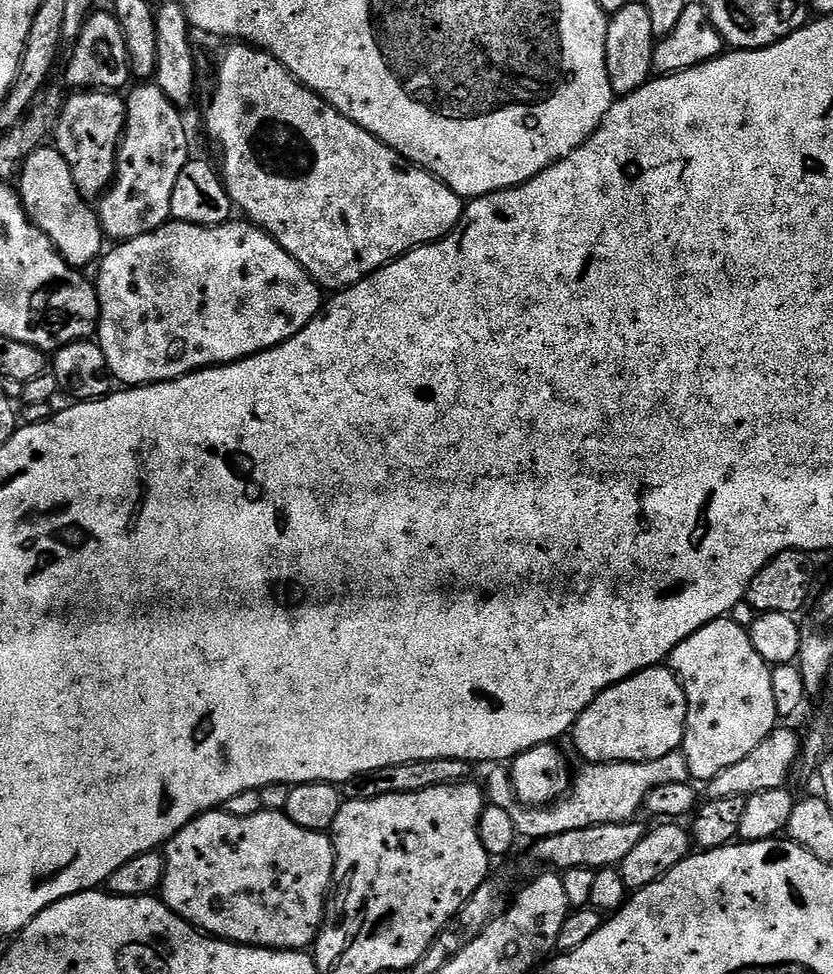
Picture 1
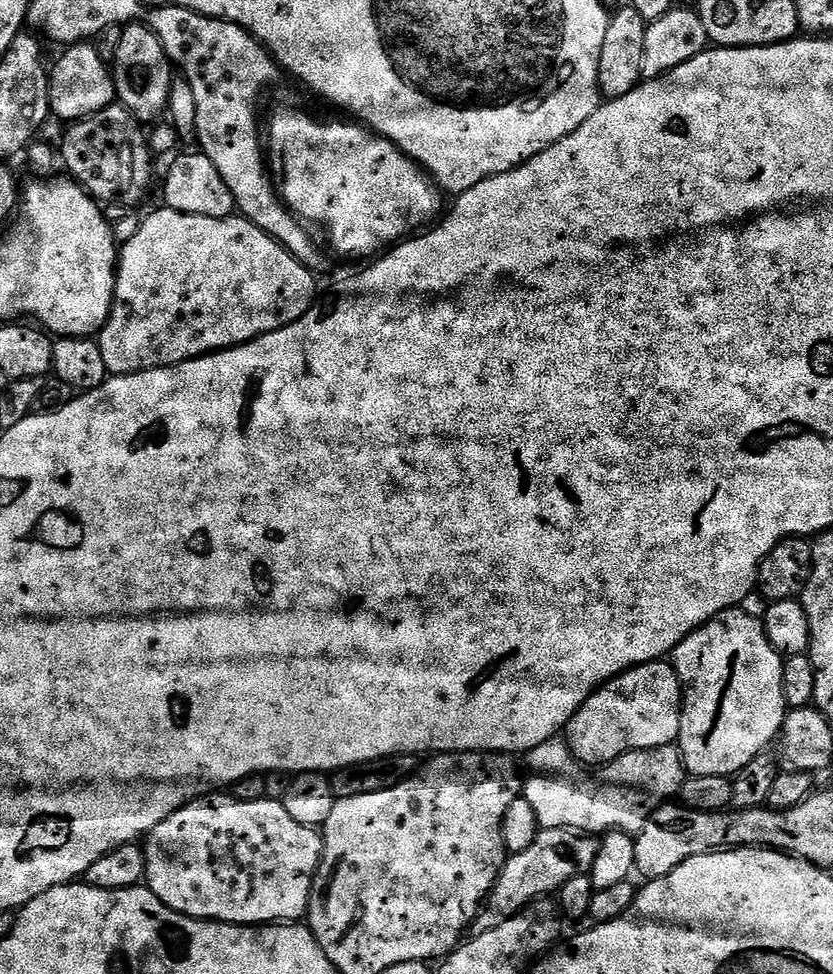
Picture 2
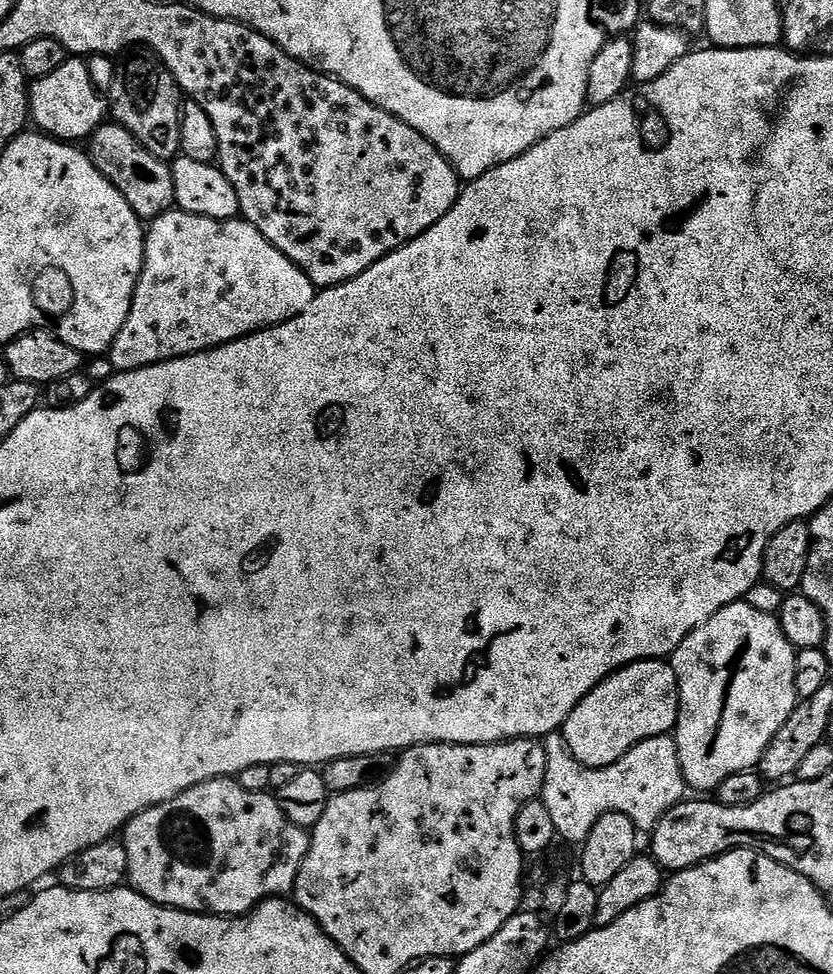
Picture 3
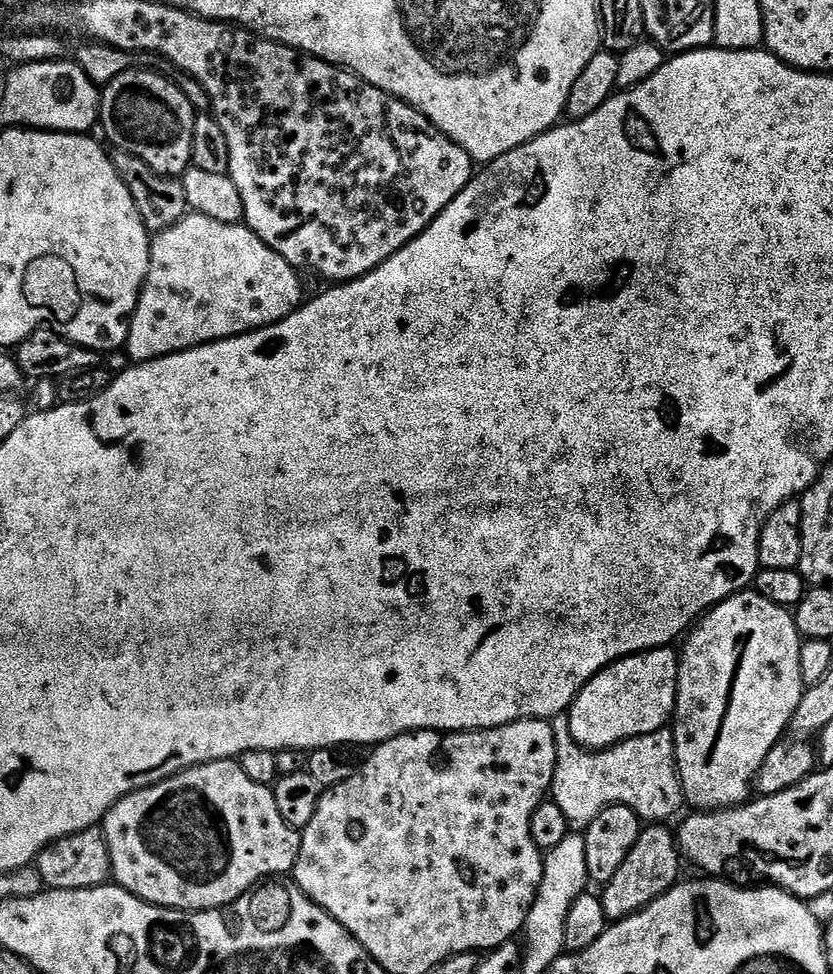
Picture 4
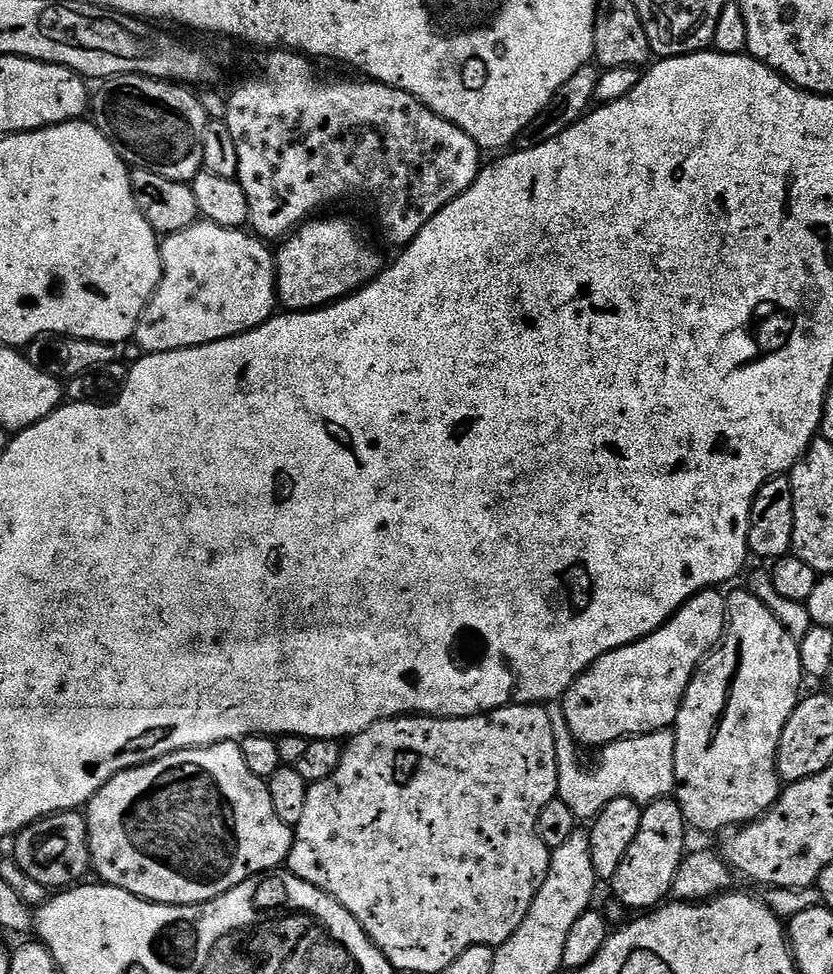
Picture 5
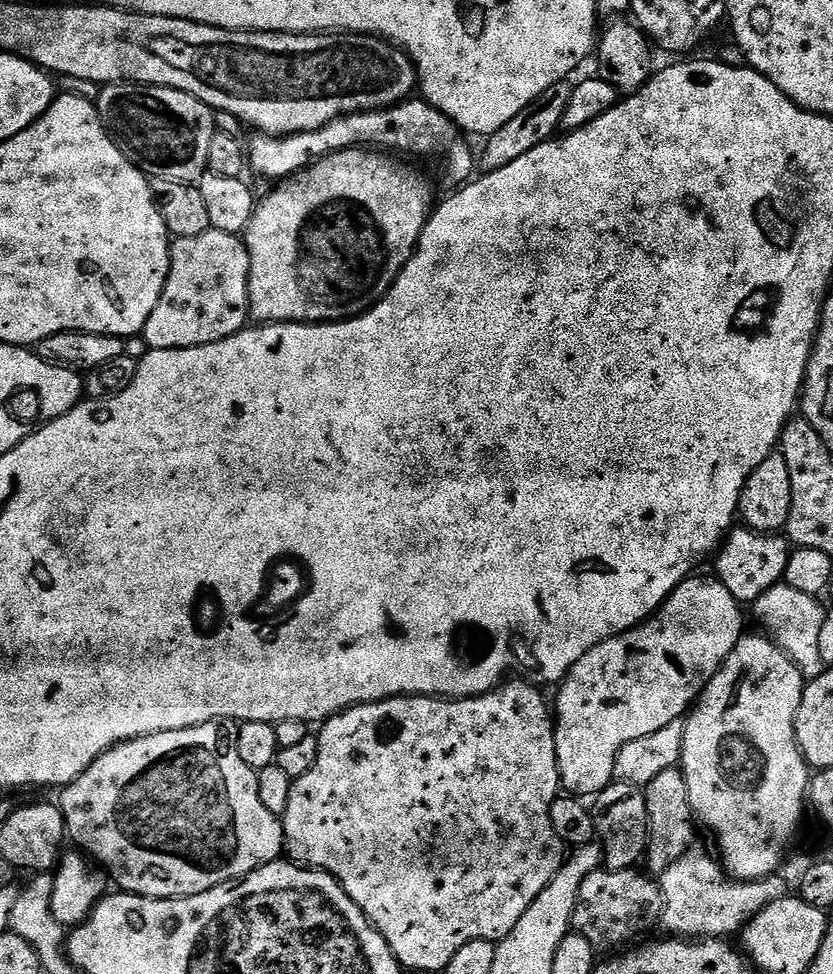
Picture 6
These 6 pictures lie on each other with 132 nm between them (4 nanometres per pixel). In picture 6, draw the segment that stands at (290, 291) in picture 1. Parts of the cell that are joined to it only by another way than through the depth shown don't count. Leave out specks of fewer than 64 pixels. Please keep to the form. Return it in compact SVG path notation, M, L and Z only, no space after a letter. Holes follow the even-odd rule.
M213 230L206 234L198 234L198 238L173 239L170 247L172 257L168 281L162 290L162 298L158 298L158 306L154 306L154 314L150 314L142 333L149 349L174 350L206 346L222 342L244 331L250 320L250 254L243 239L240 236L231 236L229 232Z

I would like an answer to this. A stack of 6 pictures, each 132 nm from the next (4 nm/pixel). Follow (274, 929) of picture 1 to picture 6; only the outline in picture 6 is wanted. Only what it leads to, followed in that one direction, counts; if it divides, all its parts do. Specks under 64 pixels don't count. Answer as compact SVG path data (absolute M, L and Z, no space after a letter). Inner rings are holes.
M211 720L186 730L170 730L162 734L140 736L137 740L125 740L109 752L104 752L84 771L73 784L67 785L59 793L58 807L64 814L64 827L77 849L87 854L97 865L101 864L112 875L119 891L134 896L151 896L154 900L174 900L178 896L202 894L219 884L231 884L241 876L249 876L255 868L261 868L281 859L284 852L284 826L281 817L270 814L258 794L257 769L246 766L238 750L240 730L235 720Z

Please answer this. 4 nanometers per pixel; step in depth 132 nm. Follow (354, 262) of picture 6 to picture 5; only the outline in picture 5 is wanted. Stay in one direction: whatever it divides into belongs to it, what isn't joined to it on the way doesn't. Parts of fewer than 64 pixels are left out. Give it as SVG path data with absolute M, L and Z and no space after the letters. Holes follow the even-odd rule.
M336 214L300 225L275 249L276 295L288 312L311 312L335 304L371 284L385 267L386 260L368 245L354 221L332 215Z

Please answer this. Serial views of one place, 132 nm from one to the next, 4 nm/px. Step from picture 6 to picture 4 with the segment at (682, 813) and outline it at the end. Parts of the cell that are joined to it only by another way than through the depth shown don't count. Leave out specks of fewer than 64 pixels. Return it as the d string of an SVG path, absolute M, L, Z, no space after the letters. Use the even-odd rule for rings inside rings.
M660 822L641 827L638 842L634 842L634 850L630 850L630 854L626 854L626 862L618 866L618 874L614 874L614 878L603 885L602 899L609 921L625 920L669 892L681 879L680 864L682 853L673 829L671 832L668 826Z

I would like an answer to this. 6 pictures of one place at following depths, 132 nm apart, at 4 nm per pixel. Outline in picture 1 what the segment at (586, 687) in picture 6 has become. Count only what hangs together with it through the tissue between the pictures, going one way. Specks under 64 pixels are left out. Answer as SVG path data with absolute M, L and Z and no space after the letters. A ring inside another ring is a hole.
M668 666L647 668L635 672L630 678L607 688L587 710L576 720L570 733L576 739L576 748L585 757L585 761L593 764L614 764L621 760L653 760L664 758L666 754L677 751L684 743L684 727L688 717L688 699L680 679Z

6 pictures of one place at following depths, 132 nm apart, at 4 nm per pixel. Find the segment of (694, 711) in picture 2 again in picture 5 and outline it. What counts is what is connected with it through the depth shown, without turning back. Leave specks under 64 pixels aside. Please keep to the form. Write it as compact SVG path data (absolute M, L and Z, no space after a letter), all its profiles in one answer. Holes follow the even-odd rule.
M749 590L729 591L726 599L728 622L724 639L708 653L692 675L674 725L674 799L680 804L685 825L700 832L723 833L751 824L775 804L782 791L782 781L776 773L778 742L790 714L802 699L800 683L806 680L798 640L784 628L783 622Z

